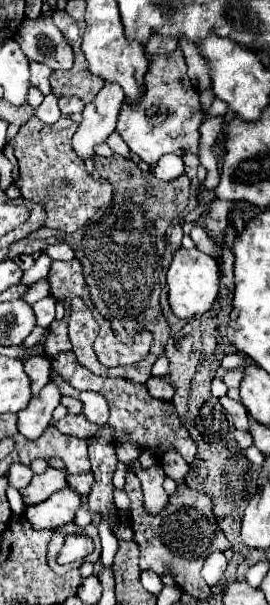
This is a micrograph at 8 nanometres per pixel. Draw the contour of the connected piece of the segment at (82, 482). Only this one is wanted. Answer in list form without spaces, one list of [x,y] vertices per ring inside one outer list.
[[[60,466],[60,470],[66,472],[66,482],[68,482],[68,486],[74,488],[78,494],[86,496],[86,494],[90,492],[90,488],[92,488],[95,482],[92,472],[88,472],[88,474],[68,474],[68,470],[66,470],[64,466]]]

